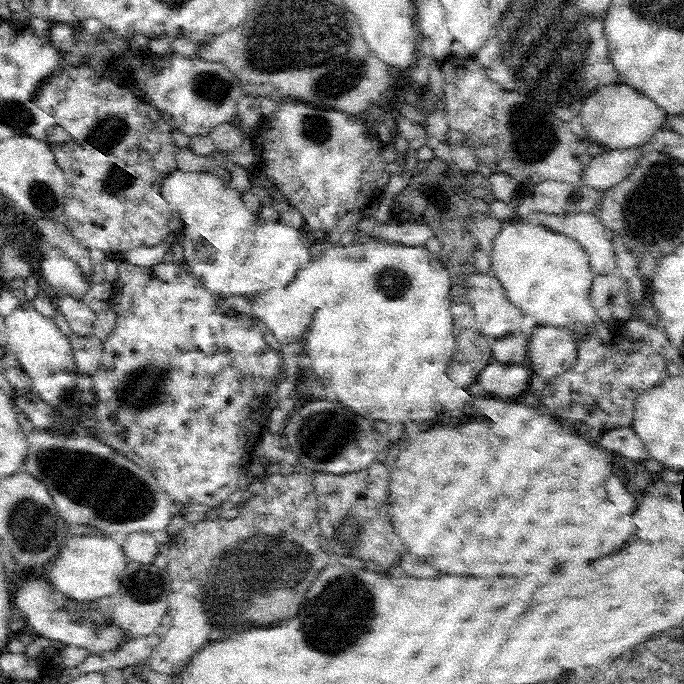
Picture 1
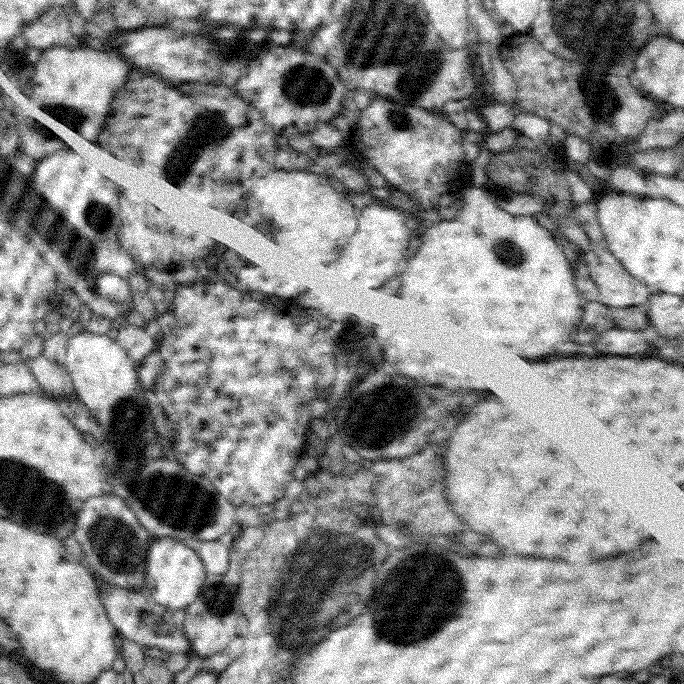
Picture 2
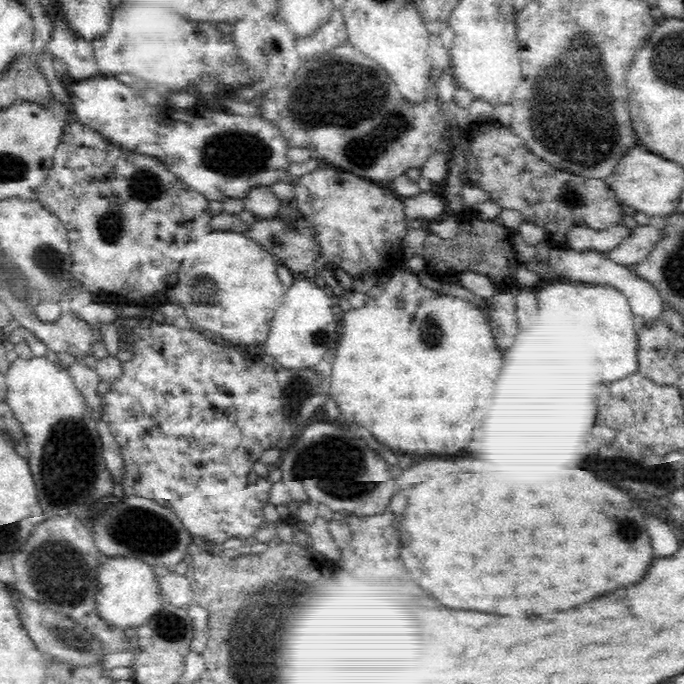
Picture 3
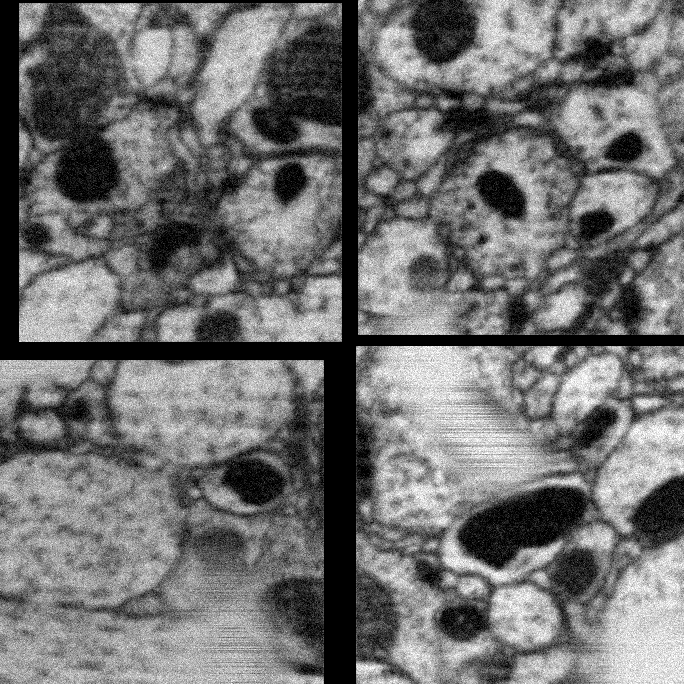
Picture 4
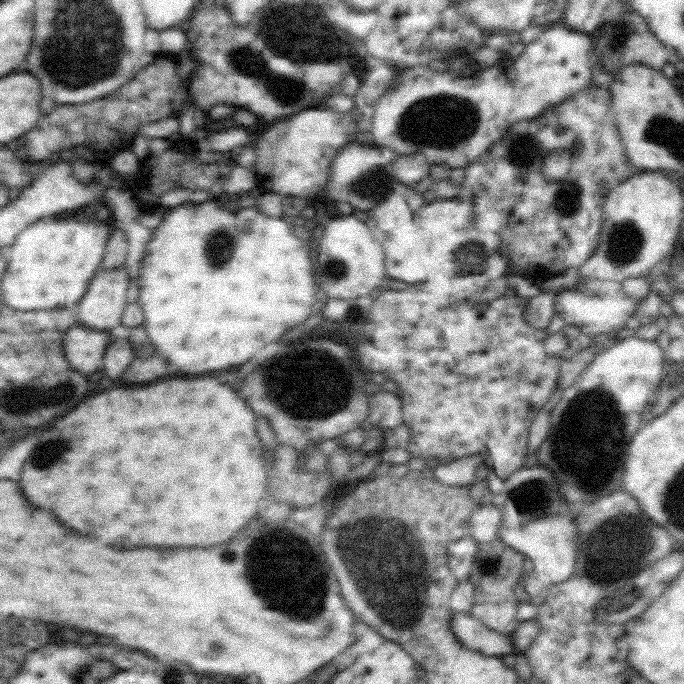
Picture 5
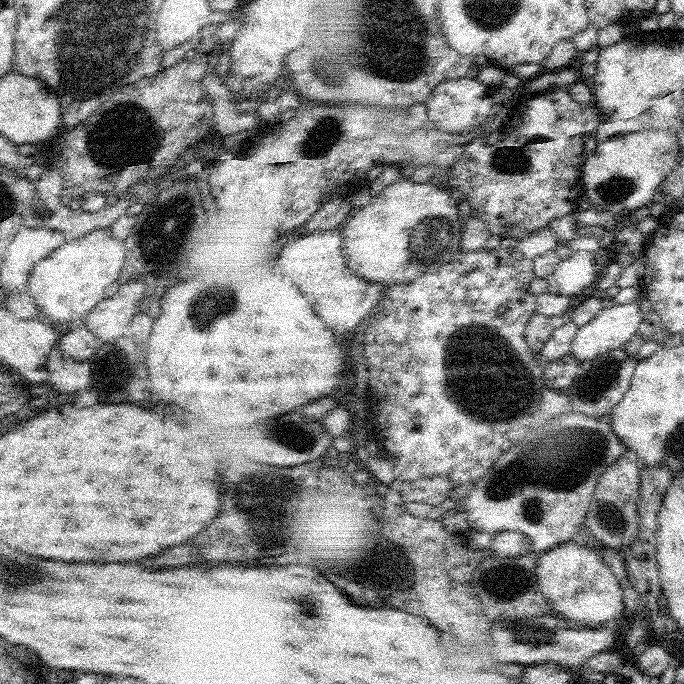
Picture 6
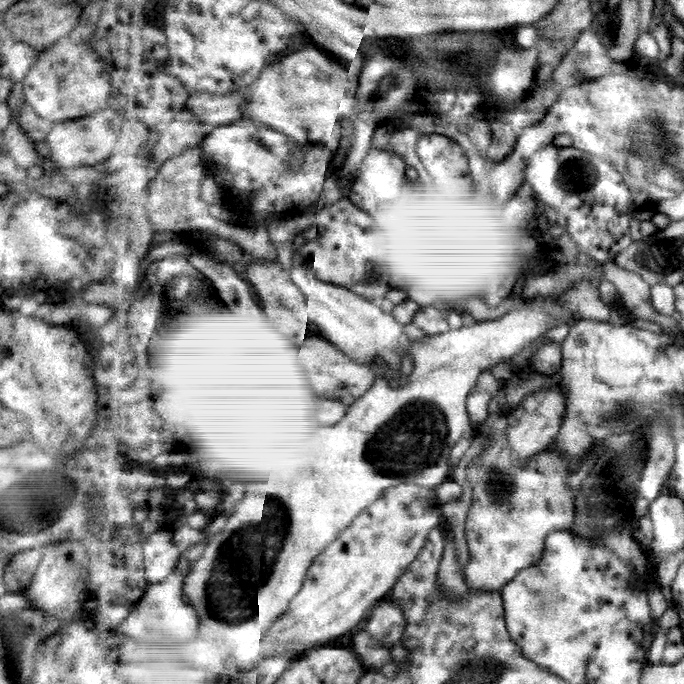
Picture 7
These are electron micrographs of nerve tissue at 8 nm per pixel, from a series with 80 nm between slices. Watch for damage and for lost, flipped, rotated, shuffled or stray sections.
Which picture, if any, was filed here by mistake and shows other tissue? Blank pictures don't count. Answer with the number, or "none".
7

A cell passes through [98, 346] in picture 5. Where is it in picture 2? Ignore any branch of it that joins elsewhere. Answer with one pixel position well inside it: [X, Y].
[672, 314]

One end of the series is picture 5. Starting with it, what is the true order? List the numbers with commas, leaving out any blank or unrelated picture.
5, 3, 2, 1, 4, 6

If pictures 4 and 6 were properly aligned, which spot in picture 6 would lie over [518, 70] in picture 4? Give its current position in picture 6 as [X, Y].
[561, 32]

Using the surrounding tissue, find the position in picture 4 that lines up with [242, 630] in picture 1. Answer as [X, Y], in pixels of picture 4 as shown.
[362, 663]

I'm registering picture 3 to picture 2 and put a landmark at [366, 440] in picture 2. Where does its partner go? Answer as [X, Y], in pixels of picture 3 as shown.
[340, 491]

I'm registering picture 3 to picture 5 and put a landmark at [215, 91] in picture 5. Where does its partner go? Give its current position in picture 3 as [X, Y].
[436, 157]

